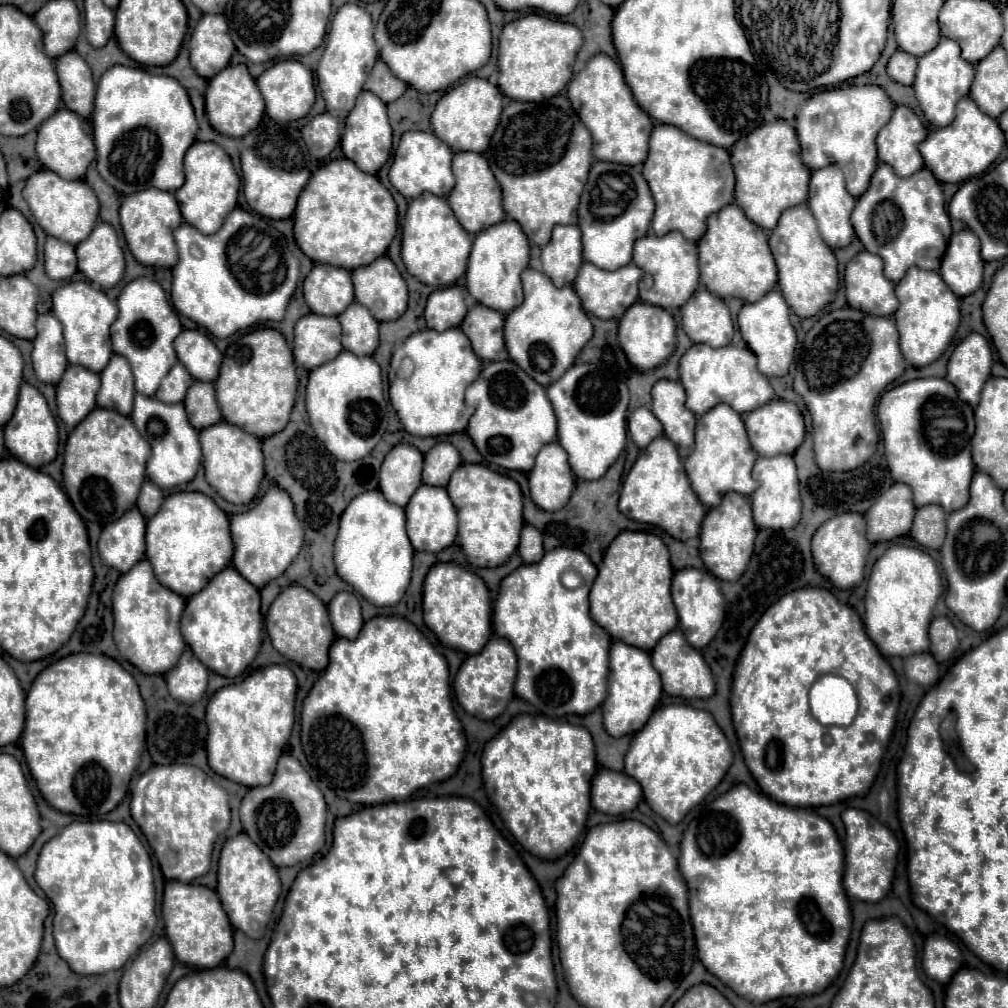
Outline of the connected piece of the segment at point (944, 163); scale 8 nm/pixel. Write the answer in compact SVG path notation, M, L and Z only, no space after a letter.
M965 96L957 104L957 116L953 124L929 134L927 140L921 142L921 156L925 160L925 168L929 168L939 182L959 184L977 174L987 172L991 164L997 160L1003 146L1005 136L997 120L989 118L969 96Z

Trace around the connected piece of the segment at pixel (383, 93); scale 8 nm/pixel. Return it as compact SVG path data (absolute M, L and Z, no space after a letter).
M377 60L375 68L371 70L371 74L365 82L365 90L377 94L383 102L393 102L407 90L407 84L401 82L399 78L393 78L393 74L385 66L385 62Z

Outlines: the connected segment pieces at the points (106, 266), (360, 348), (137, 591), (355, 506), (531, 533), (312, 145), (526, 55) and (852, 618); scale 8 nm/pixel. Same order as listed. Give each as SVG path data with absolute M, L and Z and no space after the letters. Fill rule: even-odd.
M99 222L93 234L77 248L79 270L99 288L113 288L125 272L125 258L117 232L111 224Z
M351 304L339 314L343 326L343 348L357 356L371 356L379 346L379 322L361 304Z
M149 560L137 562L137 566L119 578L113 590L113 638L121 656L145 674L167 674L185 650L185 640L179 632L183 608L185 600L157 582Z
M379 490L355 496L341 514L339 532L335 538L337 574L373 606L395 606L411 582L415 550L407 538L405 522L405 510L387 502Z
M529 524L523 526L519 554L525 564L533 564L543 558L543 540L541 540L541 532L535 526L529 526Z
M323 112L307 122L301 130L305 144L309 146L309 154L315 158L329 156L339 142L339 122L329 112Z
M528 14L505 24L499 36L499 88L511 100L521 102L553 98L569 84L581 44L583 36L577 26L539 14Z
M801 588L801 590L793 590L793 594L785 594L785 598L779 598L757 622L757 626L751 630L751 636L737 660L737 668L735 668L735 674L733 674L733 690L731 690L731 712L733 712L733 724L735 724L735 730L737 730L737 738L739 738L739 746L741 746L741 752L743 752L743 758L745 758L745 764L747 768L751 770L751 774L755 776L755 780L759 782L761 790L765 794L769 794L773 800L781 802L781 804L787 804L787 806L793 806L793 808L799 808L799 806L829 806L829 804L835 804L835 802L841 802L845 798L853 798L853 796L865 796L879 772L879 766L881 766L881 758L883 758L883 752L889 744L889 738L891 738L891 732L893 732L893 726L895 726L895 716L897 716L897 708L899 708L899 684L897 684L897 678L895 678L895 672L893 668L889 666L889 662L881 656L881 652L875 648L875 644L871 642L871 638L865 634L865 626L863 626L863 620L859 618L859 614L847 606L847 604L841 604L829 590L825 588ZM821 674L839 674L843 678L847 678L853 686L855 686L855 692L857 692L857 698L859 698L859 712L855 716L855 720L849 724L849 726L821 726L813 714L811 714L811 708L809 708L809 690L813 686L813 682L821 676Z

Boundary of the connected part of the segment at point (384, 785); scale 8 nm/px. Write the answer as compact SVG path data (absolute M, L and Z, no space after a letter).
M377 616L369 622L365 622L365 626L361 628L361 634L355 640L337 640L333 642L331 650L329 650L329 666L325 670L325 674L321 676L321 680L311 688L311 692L307 694L303 708L301 708L301 742L307 754L307 760L311 762L311 766L315 768L319 780L323 784L327 784L339 798L345 798L349 802L357 802L357 804L385 804L385 802L395 802L395 800L405 800L409 798L415 790L425 788L427 784L433 782L443 782L447 778L451 778L465 754L465 734L461 728L461 722L455 716L453 710L451 690L449 690L449 666L445 656L441 656L439 652L435 652L435 648L429 644L429 640L409 622L395 618L395 616Z

